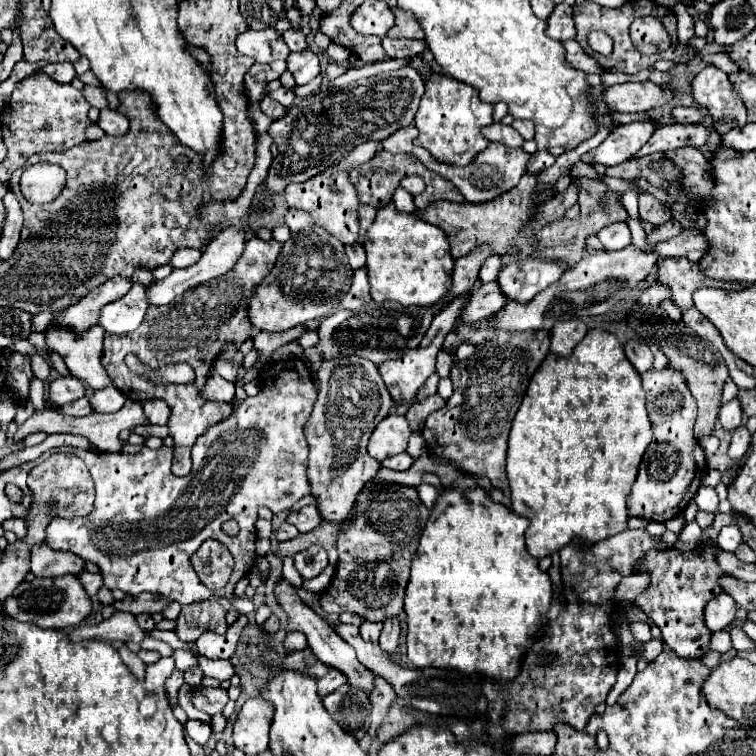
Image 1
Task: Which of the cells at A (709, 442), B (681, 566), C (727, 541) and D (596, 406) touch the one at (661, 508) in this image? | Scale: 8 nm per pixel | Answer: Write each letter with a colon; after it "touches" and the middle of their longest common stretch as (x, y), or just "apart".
A: touches (701, 447)
B: apart
C: apart
D: touches (645, 447)

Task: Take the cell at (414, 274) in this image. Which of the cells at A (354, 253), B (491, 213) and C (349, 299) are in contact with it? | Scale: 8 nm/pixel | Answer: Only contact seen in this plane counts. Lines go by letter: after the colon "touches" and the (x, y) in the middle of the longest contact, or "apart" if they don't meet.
A: touches (365, 254)
B: touches (441, 228)
C: touches (368, 282)

